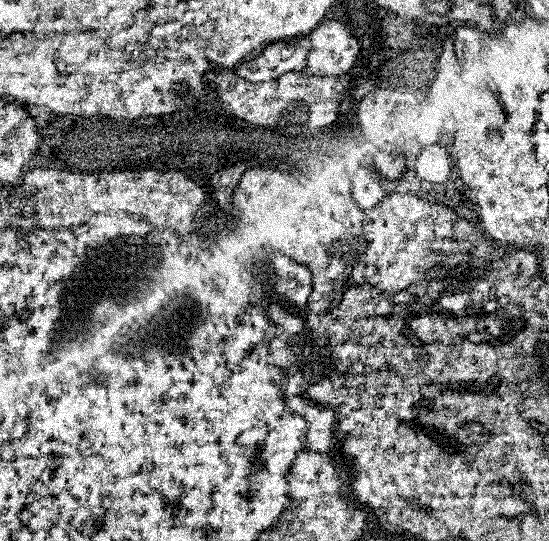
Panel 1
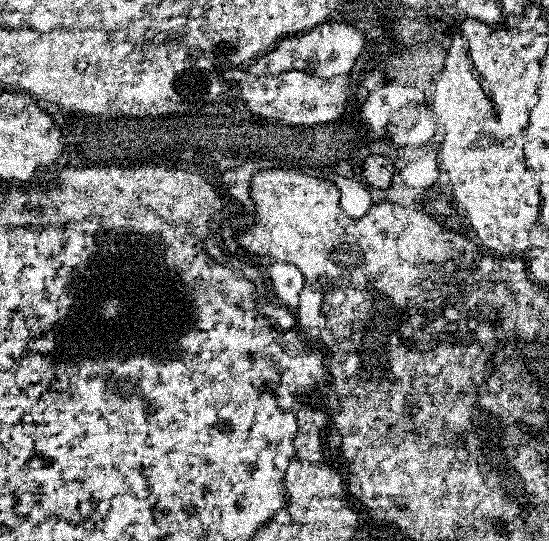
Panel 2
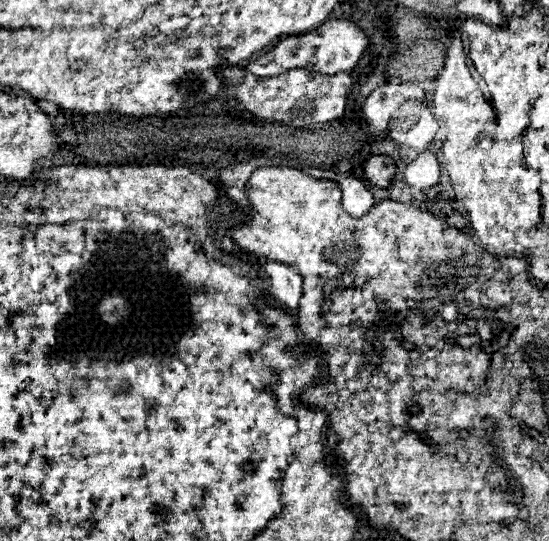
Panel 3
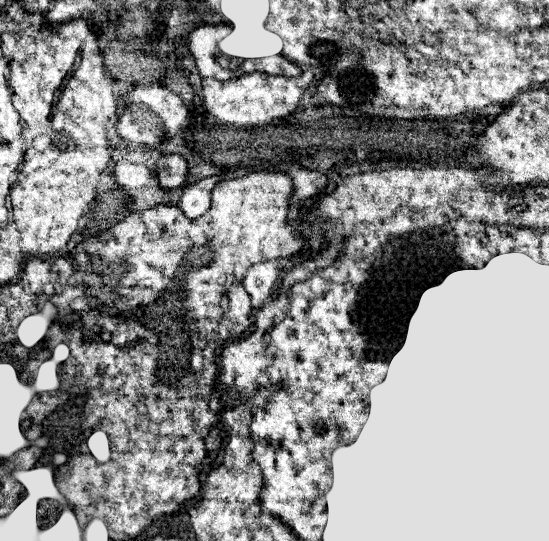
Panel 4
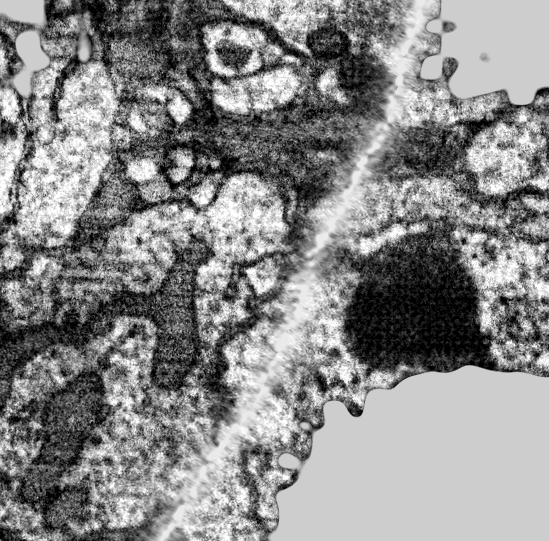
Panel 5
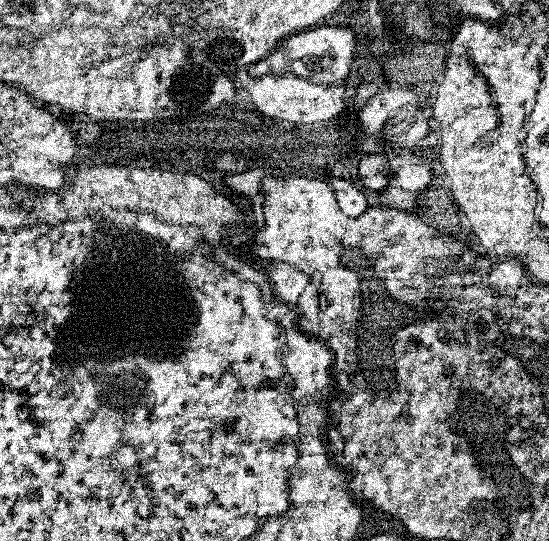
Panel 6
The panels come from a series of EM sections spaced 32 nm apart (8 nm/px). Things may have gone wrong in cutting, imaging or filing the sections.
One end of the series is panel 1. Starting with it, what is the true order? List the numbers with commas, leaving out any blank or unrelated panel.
1, 3, 2, 4, 6, 5

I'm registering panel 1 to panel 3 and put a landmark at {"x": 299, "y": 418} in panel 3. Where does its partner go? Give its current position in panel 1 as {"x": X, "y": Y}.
{"x": 308, "y": 413}

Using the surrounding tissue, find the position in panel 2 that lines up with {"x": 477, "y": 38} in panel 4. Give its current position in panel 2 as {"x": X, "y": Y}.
{"x": 71, "y": 38}

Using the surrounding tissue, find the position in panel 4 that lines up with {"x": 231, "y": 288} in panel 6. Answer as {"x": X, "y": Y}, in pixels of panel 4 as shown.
{"x": 317, "y": 288}

